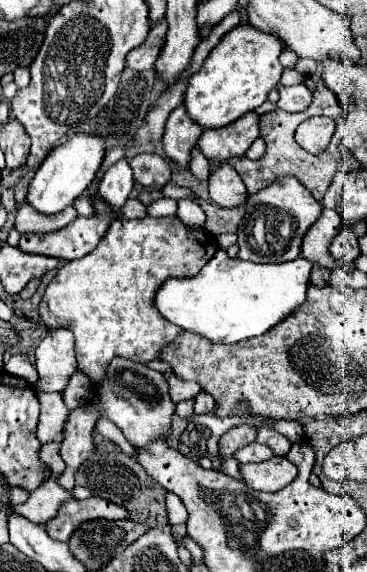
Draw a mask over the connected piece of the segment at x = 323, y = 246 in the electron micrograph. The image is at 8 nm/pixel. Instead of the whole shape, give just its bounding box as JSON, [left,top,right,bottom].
[301,208,343,270]

